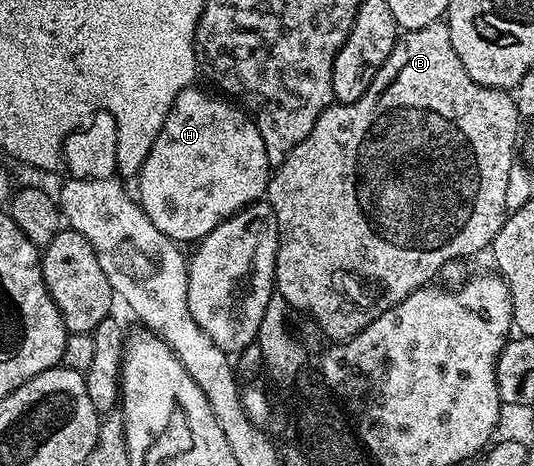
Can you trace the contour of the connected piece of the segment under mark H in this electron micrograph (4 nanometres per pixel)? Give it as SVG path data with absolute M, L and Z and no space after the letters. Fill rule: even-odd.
M198 87L181 91L137 174L139 206L149 215L153 227L176 243L202 241L222 221L260 200L267 192L269 166L261 131L242 108L219 97L210 97Z

